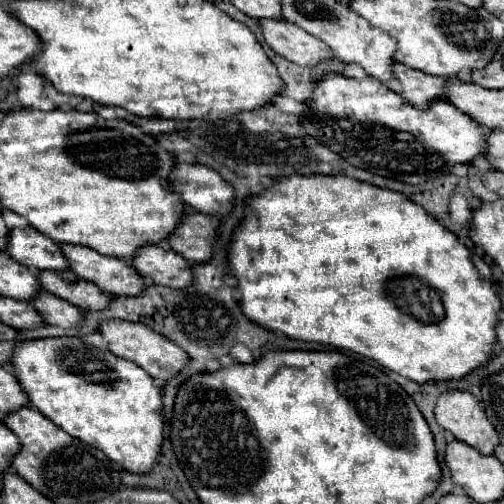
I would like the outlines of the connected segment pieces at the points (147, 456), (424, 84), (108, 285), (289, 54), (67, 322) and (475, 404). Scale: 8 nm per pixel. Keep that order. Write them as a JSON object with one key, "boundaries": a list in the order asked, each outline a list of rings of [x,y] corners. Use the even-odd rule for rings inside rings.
{"boundaries":[[[[59,336],[15,342],[11,366],[23,392],[29,398],[29,406],[39,410],[51,422],[55,422],[55,426],[79,438],[81,442],[103,450],[107,458],[121,464],[127,472],[145,474],[153,468],[163,442],[161,388],[155,386],[153,378],[137,364],[117,358],[115,354],[103,352],[95,346],[87,346],[77,336]]],[[[393,62],[391,68],[393,68],[397,84],[401,86],[401,90],[399,90],[401,98],[411,102],[411,106],[419,106],[423,110],[423,108],[427,108],[427,104],[431,100],[437,100],[443,96],[443,86],[445,86],[447,78],[423,74],[419,70],[407,68],[401,62]]],[[[61,244],[61,252],[69,262],[69,270],[79,278],[99,286],[111,296],[137,296],[143,290],[139,274],[127,260],[115,256],[103,256],[87,246]]],[[[259,20],[259,28],[273,52],[299,66],[313,66],[333,56],[319,38],[287,20]]],[[[39,290],[39,294],[31,300],[31,304],[41,314],[45,324],[53,324],[59,328],[73,328],[81,320],[81,310],[77,306],[45,290]]],[[[443,392],[435,404],[435,418],[457,440],[473,446],[481,454],[493,454],[499,444],[497,432],[487,420],[479,400],[469,392]]]]}

